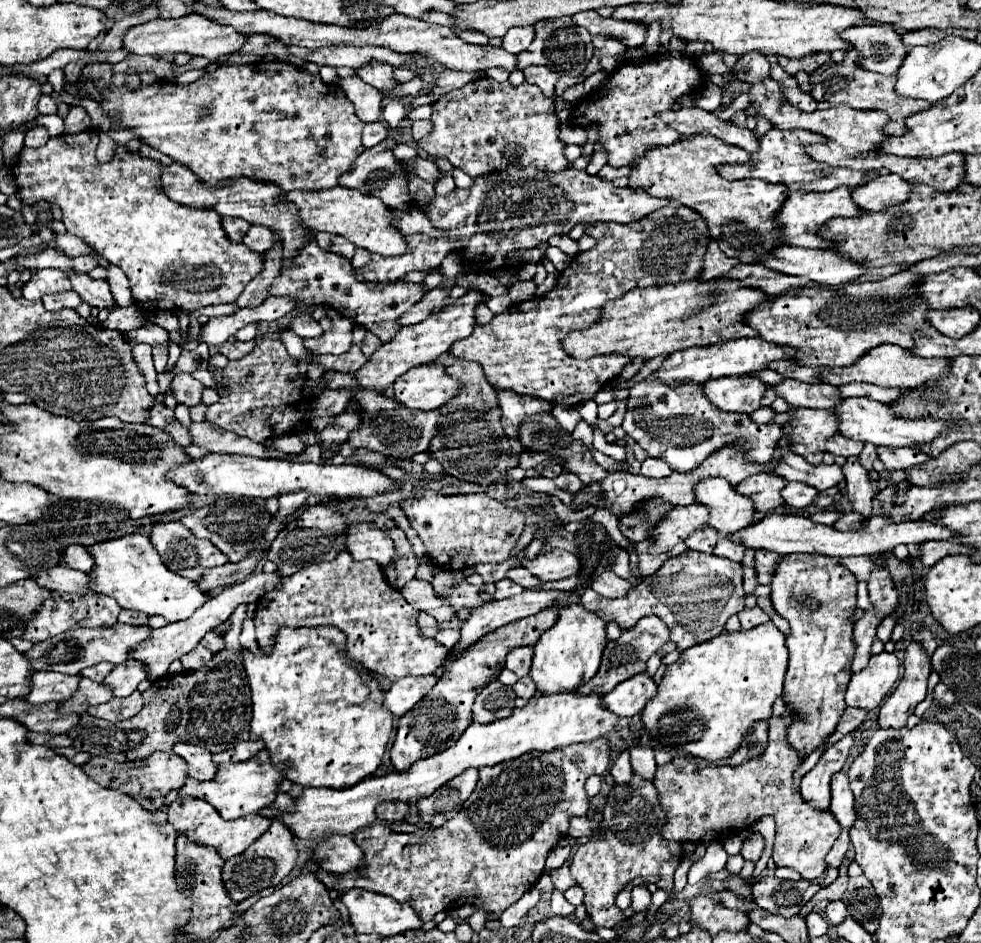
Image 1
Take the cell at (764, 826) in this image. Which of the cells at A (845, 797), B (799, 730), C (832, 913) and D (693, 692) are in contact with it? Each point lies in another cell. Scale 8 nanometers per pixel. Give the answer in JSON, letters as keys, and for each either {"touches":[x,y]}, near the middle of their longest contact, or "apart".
{"A":"apart","B":"apart","C":"apart","D":"apart"}

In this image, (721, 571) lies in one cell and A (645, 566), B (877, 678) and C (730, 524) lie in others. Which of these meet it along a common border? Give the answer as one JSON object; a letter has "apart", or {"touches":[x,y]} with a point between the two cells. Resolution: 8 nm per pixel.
{"A":{"touches":[657,570]},"B":"apart","C":"apart"}

